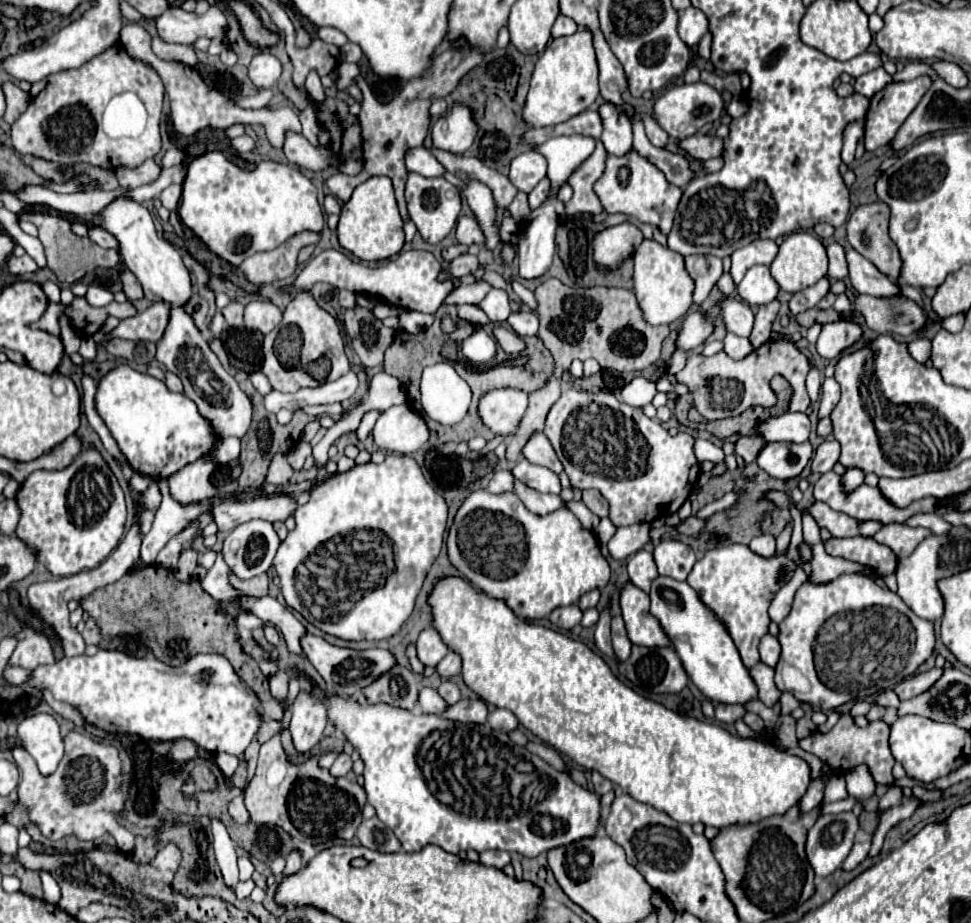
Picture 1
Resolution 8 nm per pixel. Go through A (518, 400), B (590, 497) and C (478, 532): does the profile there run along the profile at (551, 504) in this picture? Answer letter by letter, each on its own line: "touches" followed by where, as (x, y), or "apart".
A: apart
B: apart
C: touches (533, 511)

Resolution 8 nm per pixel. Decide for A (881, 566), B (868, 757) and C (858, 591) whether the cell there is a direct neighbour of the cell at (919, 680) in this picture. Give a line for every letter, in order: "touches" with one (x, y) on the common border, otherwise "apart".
A: apart
B: apart
C: touches (903, 679)

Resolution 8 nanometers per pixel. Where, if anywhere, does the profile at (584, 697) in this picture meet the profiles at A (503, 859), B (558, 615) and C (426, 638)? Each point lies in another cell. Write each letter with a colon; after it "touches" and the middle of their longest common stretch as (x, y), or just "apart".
A: apart
B: touches (558, 629)
C: touches (441, 637)

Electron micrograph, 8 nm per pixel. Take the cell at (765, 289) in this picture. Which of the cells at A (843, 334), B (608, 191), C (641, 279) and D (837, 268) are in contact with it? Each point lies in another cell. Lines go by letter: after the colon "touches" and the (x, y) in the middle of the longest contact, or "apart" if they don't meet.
A: apart
B: apart
C: apart
D: apart

